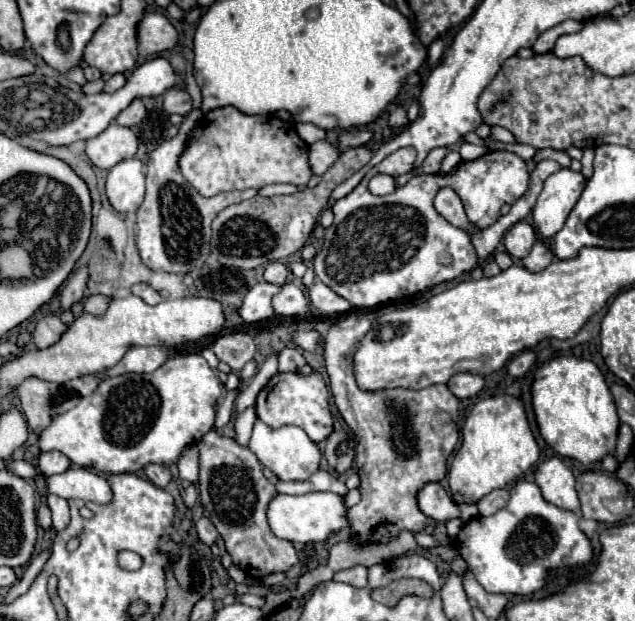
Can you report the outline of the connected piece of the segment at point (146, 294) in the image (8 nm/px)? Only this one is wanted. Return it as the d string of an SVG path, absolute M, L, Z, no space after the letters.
M133 284L131 292L133 292L135 296L139 296L141 300L145 300L147 304L157 304L157 302L163 300L161 294L159 294L153 286L149 286L149 284Z

